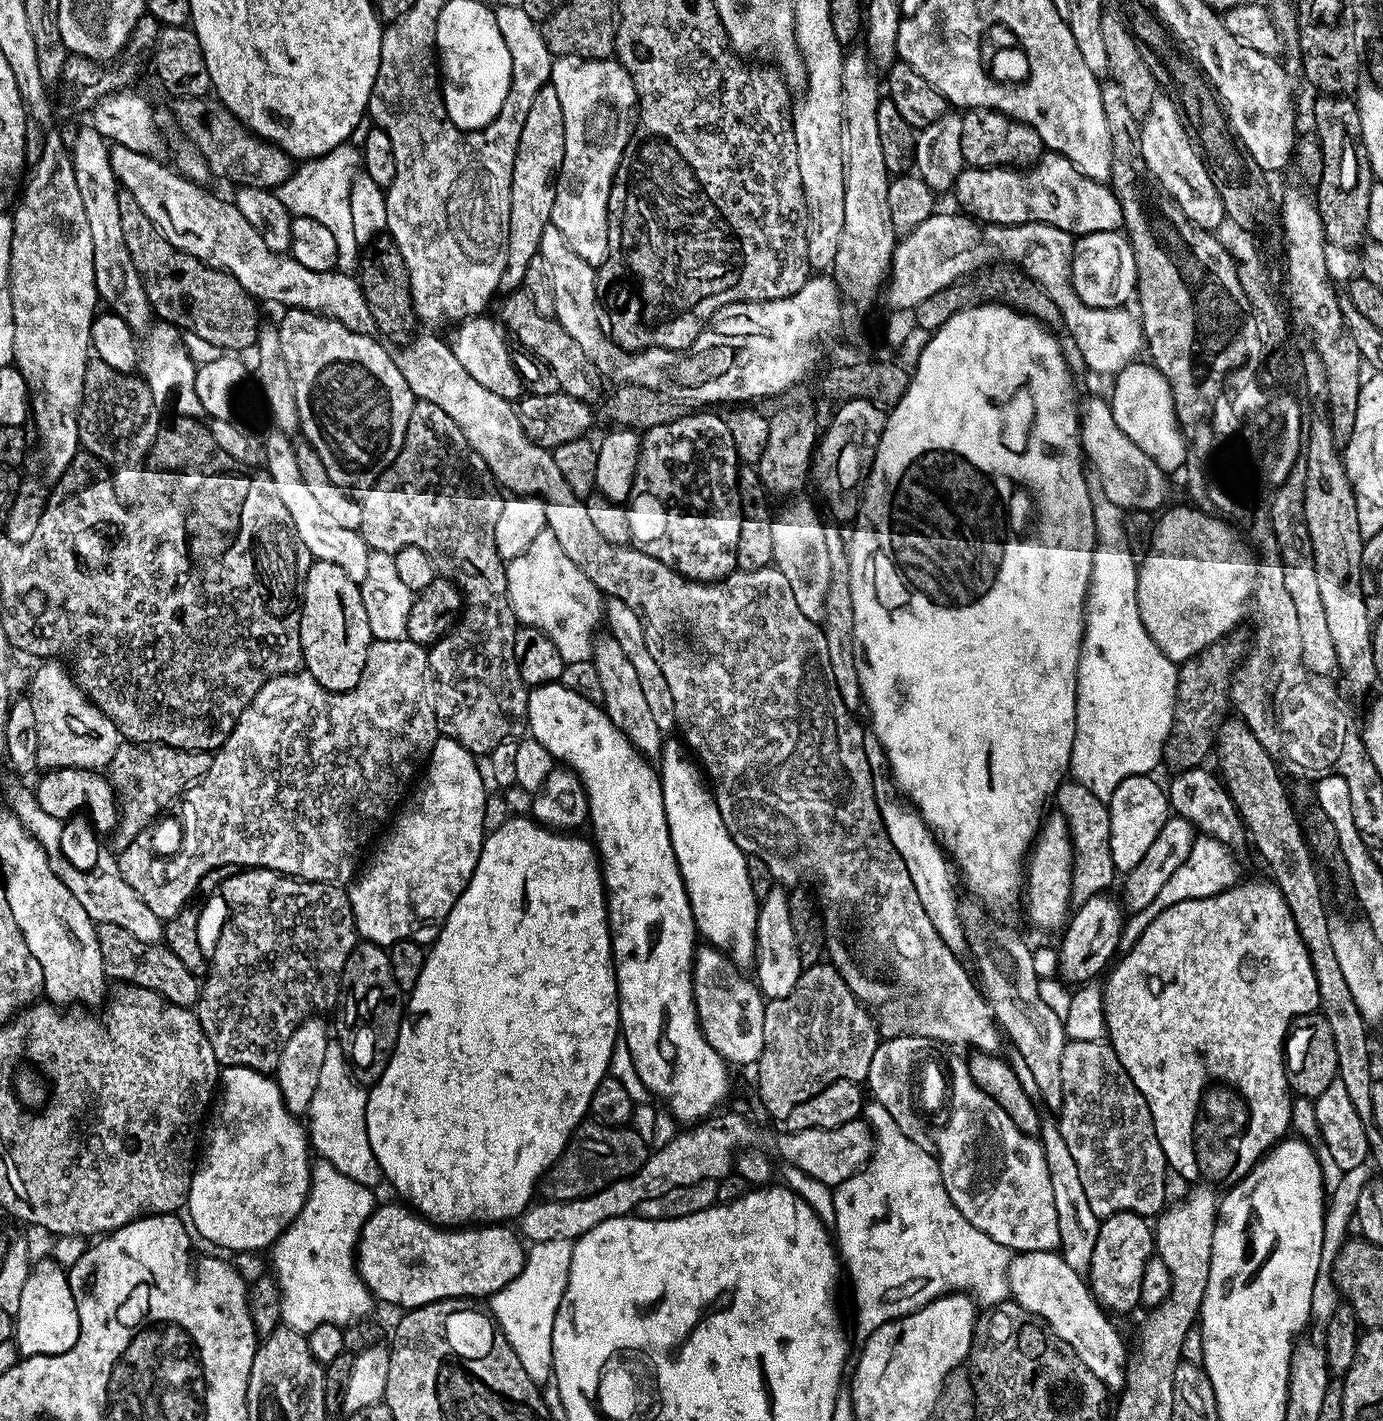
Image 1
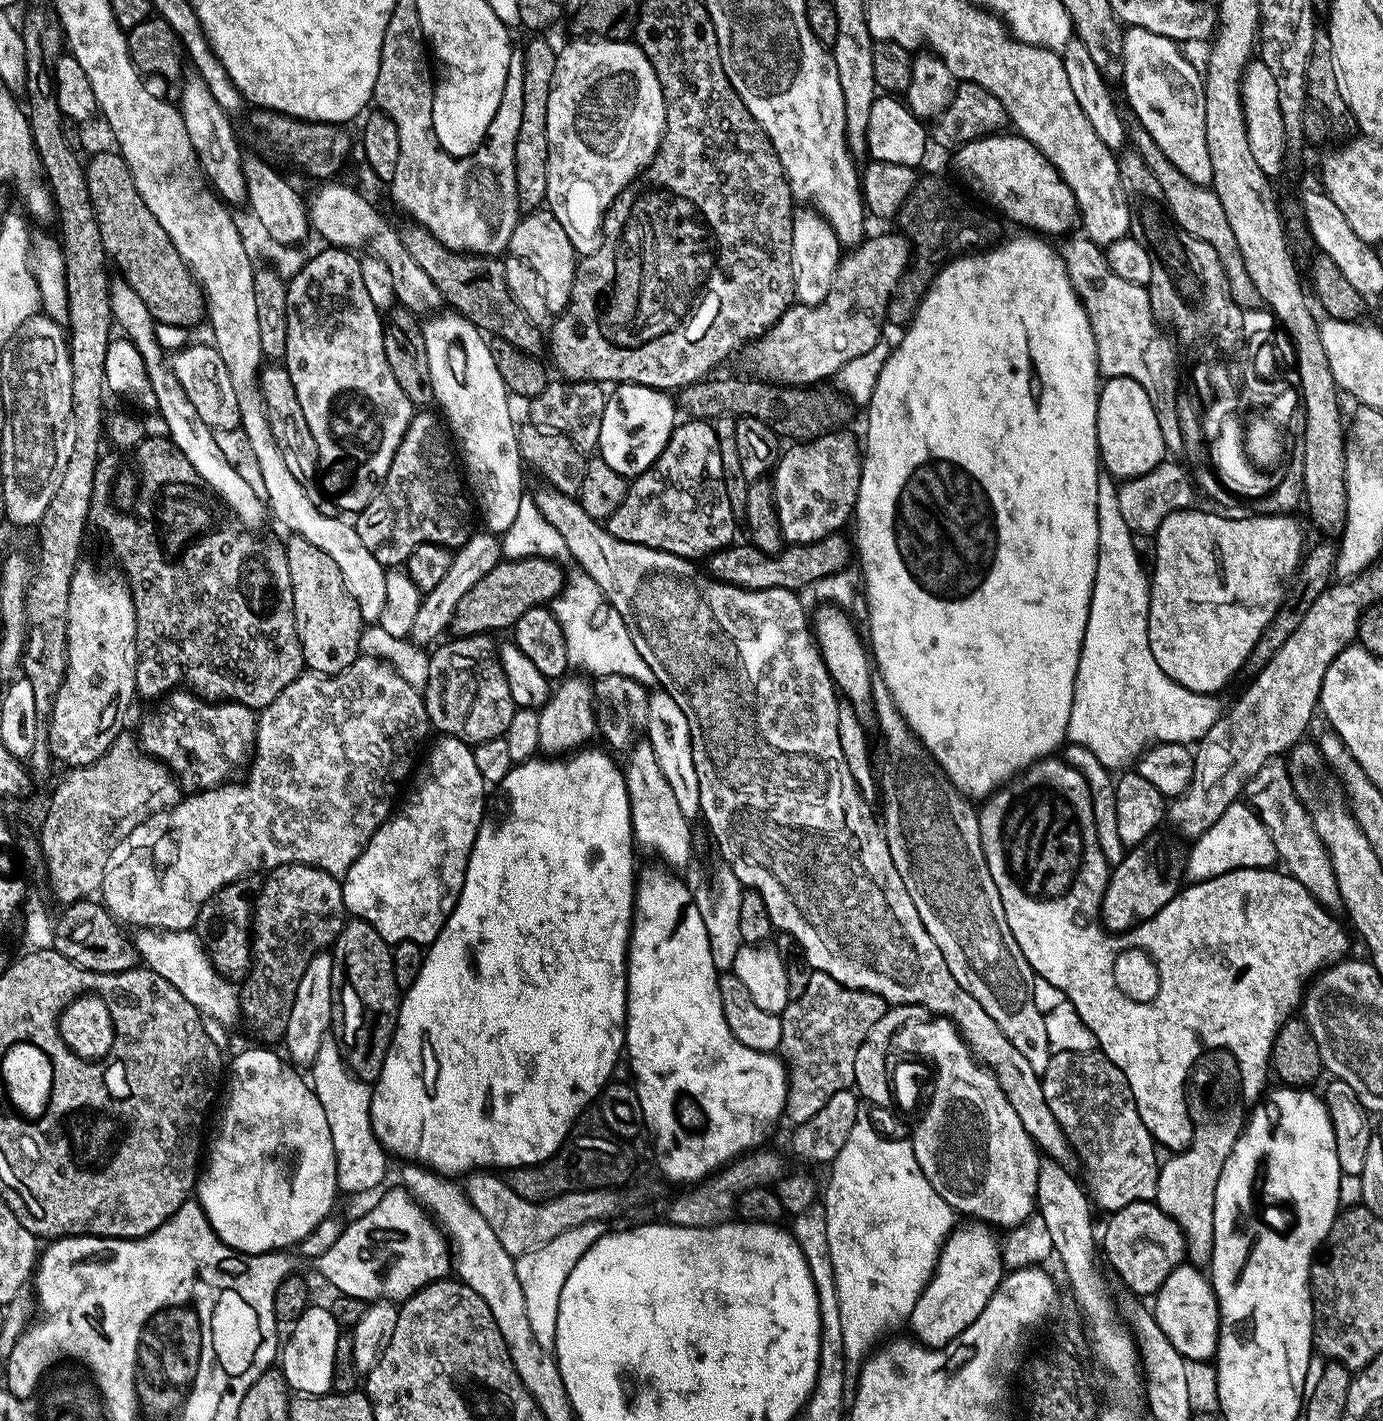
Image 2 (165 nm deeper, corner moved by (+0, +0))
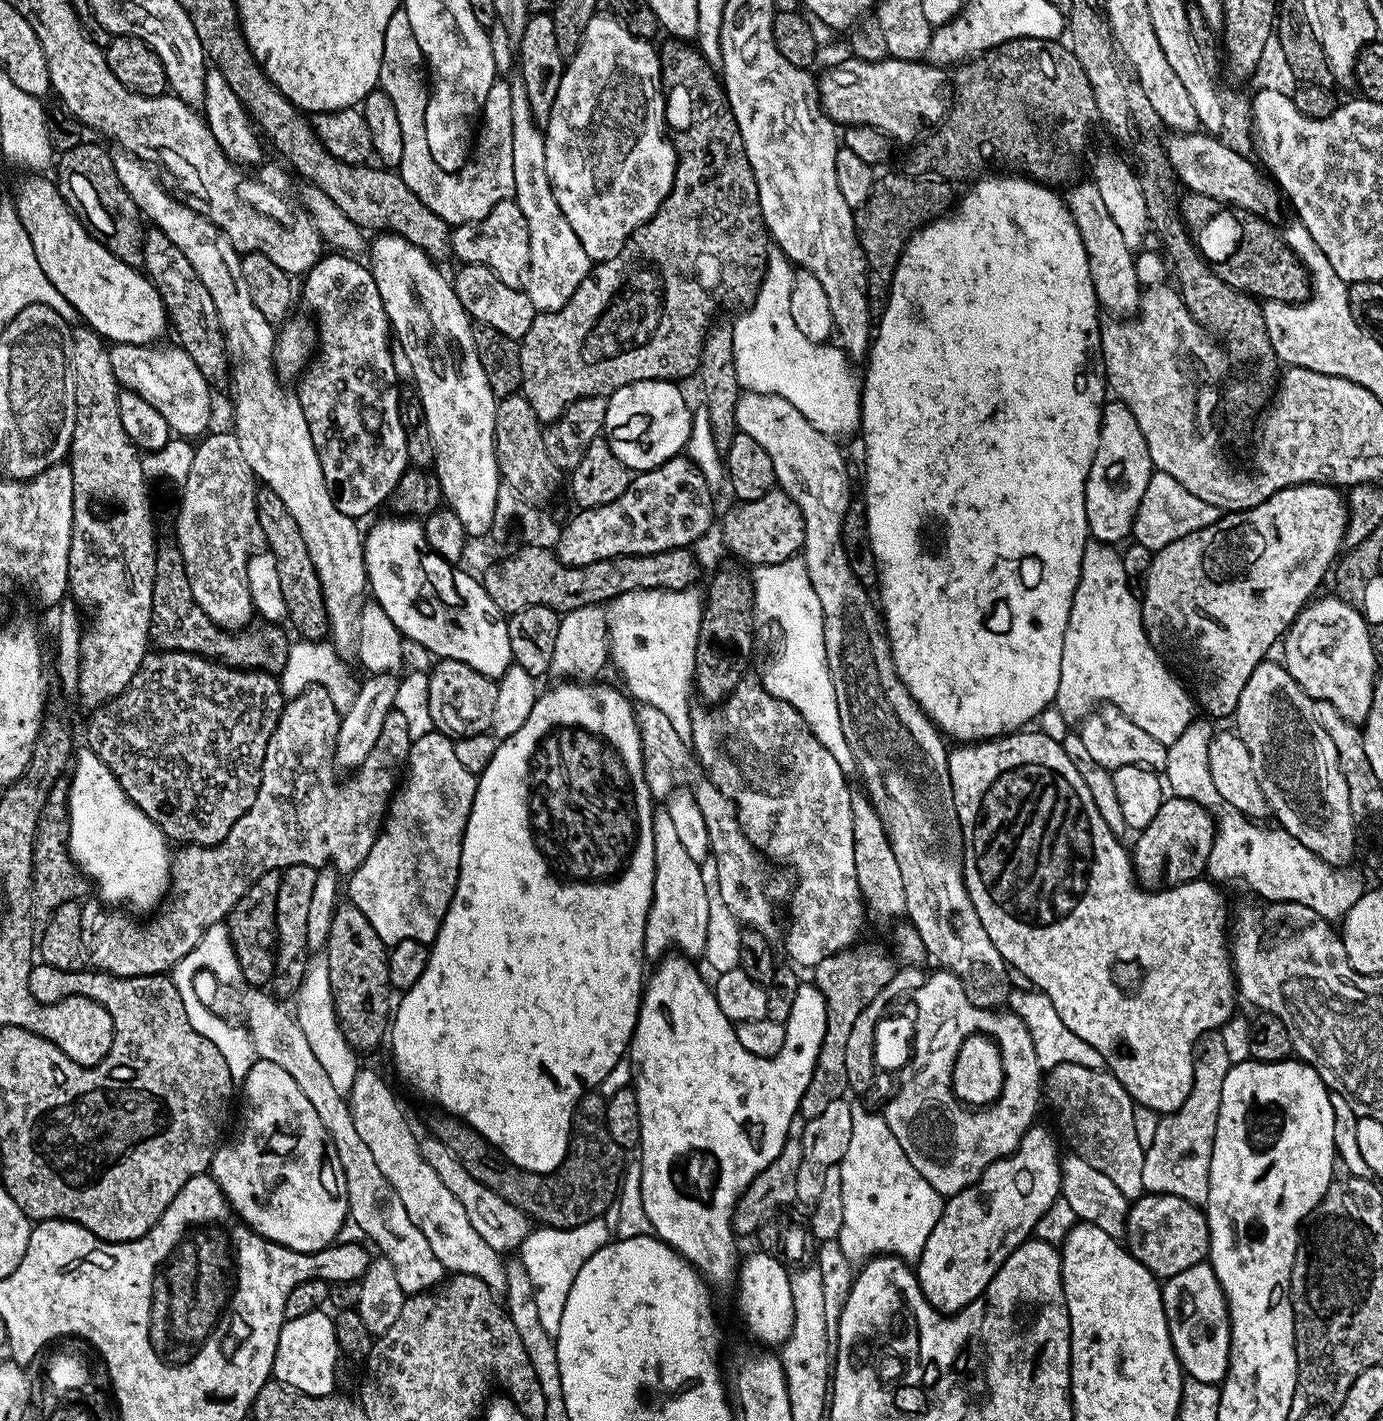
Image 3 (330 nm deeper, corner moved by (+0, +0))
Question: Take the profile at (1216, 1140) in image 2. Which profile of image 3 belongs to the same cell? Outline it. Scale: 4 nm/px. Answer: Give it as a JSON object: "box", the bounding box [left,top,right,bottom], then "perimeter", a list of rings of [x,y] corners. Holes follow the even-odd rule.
{"box":[1142,1030,1233,1203],"perimeter":[[[1220,1030],[1203,1032],[1194,1041],[1190,1052],[1190,1094],[1177,1112],[1159,1117],[1152,1141],[1147,1141],[1142,1162],[1142,1186],[1148,1194],[1174,1194],[1186,1202],[1208,1203],[1210,1190],[1210,1158],[1212,1139],[1218,1126],[1218,1106],[1222,1106],[1222,1082],[1232,1069],[1233,1057],[1228,1057],[1225,1033]]]}

